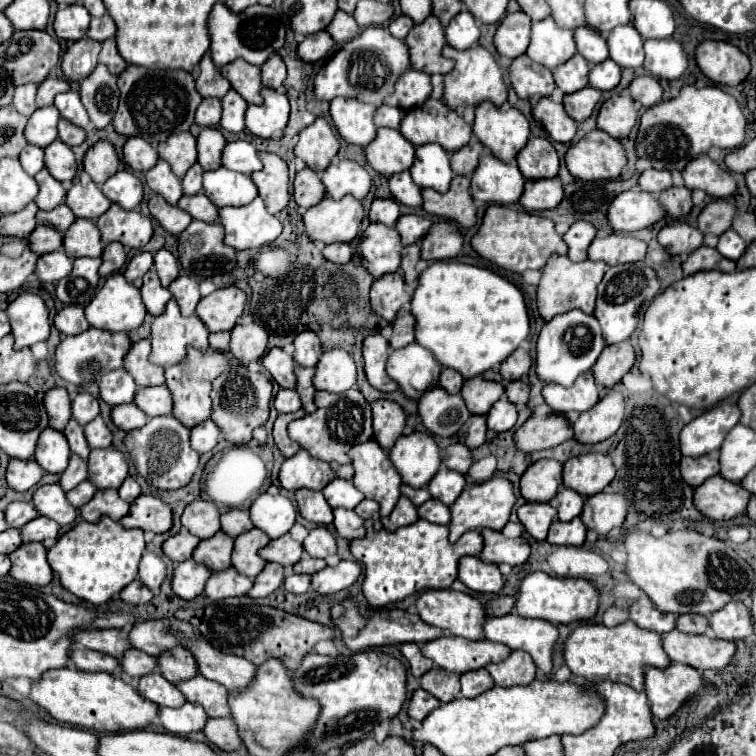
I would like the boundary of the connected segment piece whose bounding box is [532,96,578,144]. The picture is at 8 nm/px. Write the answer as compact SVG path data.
M544 96L538 100L538 104L532 108L532 116L536 122L540 122L552 140L556 142L572 142L576 136L576 120L572 120L564 112L564 104L556 102L552 96Z

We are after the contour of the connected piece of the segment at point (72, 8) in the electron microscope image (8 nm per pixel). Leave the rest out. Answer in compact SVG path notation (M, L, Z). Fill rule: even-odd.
M70 4L56 12L54 30L62 40L80 40L86 36L90 24L90 12L82 4Z

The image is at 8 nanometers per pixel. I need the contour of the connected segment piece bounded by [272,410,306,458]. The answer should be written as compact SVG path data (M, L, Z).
M298 410L298 412L294 412L294 414L278 414L278 418L276 418L276 422L274 422L274 442L276 442L276 446L278 446L278 450L286 456L286 458L290 458L290 456L294 456L298 450L300 450L300 444L296 444L290 436L288 436L288 432L286 432L286 426L292 422L292 420L296 420L296 418L302 418L306 412L304 410Z

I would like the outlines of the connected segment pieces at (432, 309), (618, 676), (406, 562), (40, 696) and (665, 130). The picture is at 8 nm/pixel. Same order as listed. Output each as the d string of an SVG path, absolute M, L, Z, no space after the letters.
M434 262L430 264L422 274L420 274L420 280L418 280L418 288L412 296L412 314L416 316L416 342L422 344L424 348L430 348L432 354L436 356L436 360L440 360L440 364L446 368L452 368L452 370L458 370L464 378L474 378L486 370L496 370L518 346L520 342L524 342L530 334L530 316L528 316L528 310L526 310L526 304L524 304L524 296L522 292L512 284L508 282L506 278L498 276L496 272L492 270L486 270L486 268L478 268L478 266L470 266L470 264L460 264L460 262Z
M622 622L614 628L604 624L582 624L578 626L562 644L564 664L570 668L574 676L584 678L588 684L600 680L622 682L634 690L644 690L644 666L666 668L670 664L666 652L662 650L660 634L650 630L640 630L636 624Z
M418 520L416 524L398 528L394 532L382 528L372 536L352 540L350 552L358 562L366 566L362 592L368 604L374 608L382 608L428 588L450 588L458 576L458 560L462 556L480 556L482 542L482 534L478 530L472 530L466 532L456 544L450 544L448 526Z
M72 666L46 670L40 680L32 682L28 698L58 722L92 728L98 732L140 730L146 728L158 712L156 704L142 698L120 676L112 676L108 672L84 672Z
M684 86L676 98L660 102L642 114L636 148L638 156L650 158L656 170L666 168L682 172L692 158L706 154L710 146L732 150L738 148L744 138L746 118L734 96L718 86Z

